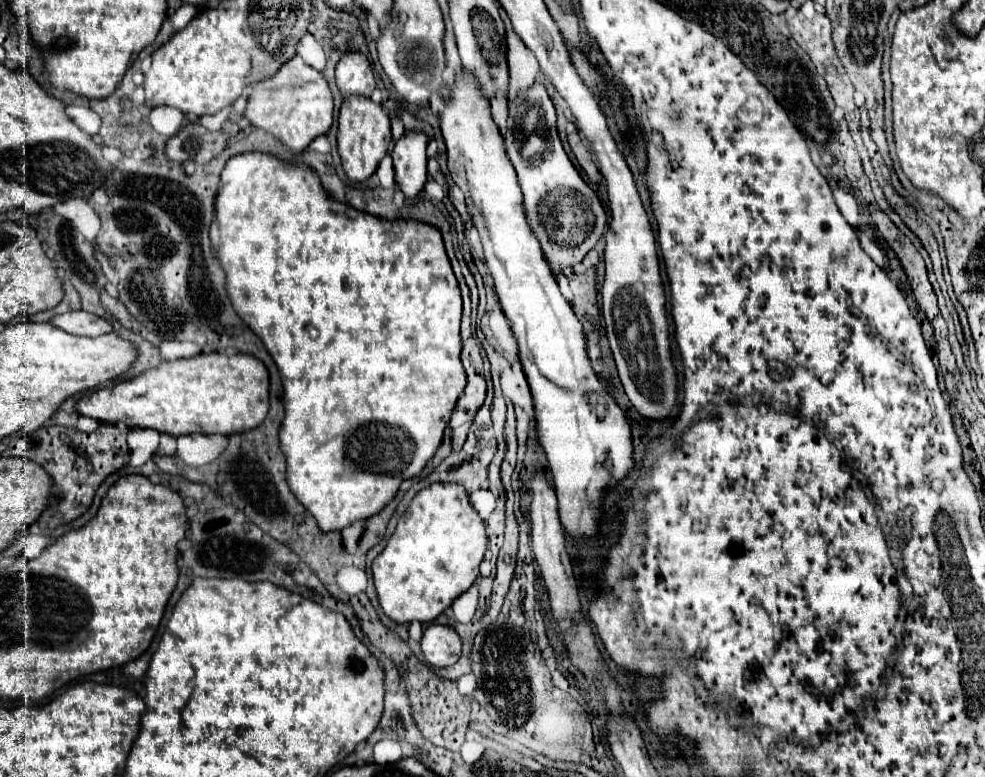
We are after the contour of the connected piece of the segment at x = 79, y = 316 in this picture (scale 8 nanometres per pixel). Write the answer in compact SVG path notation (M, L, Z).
M85 310L57 314L51 318L51 324L75 336L101 336L101 334L111 332L111 324L107 320L95 314L89 314Z

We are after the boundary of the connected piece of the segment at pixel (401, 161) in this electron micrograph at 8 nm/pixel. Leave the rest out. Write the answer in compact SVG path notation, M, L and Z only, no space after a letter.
M421 130L405 132L391 154L395 168L395 184L405 198L415 198L427 182L427 136Z

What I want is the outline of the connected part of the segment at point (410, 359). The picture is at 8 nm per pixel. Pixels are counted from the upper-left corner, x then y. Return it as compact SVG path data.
M247 152L229 158L225 170L221 172L221 188L215 200L215 218L209 228L209 238L211 248L215 256L219 256L219 264L227 276L225 286L227 296L231 298L231 306L235 306L235 312L243 318L243 322L247 322L247 326L261 338L281 374L285 418L279 430L279 446L287 460L287 486L305 506L305 510L311 512L311 516L317 520L321 532L343 530L353 522L371 518L393 500L403 480L419 476L425 464L433 458L441 444L443 430L449 424L451 410L455 408L455 402L465 388L465 370L459 358L462 350L459 336L462 298L451 263L445 254L441 232L429 224L413 220L381 222L375 216L333 202L309 166L285 164L271 154Z

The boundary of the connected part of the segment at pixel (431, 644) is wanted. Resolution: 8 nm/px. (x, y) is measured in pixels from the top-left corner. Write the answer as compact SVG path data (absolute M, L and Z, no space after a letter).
M429 624L421 640L421 652L427 666L433 668L453 666L461 654L461 638L449 626Z

